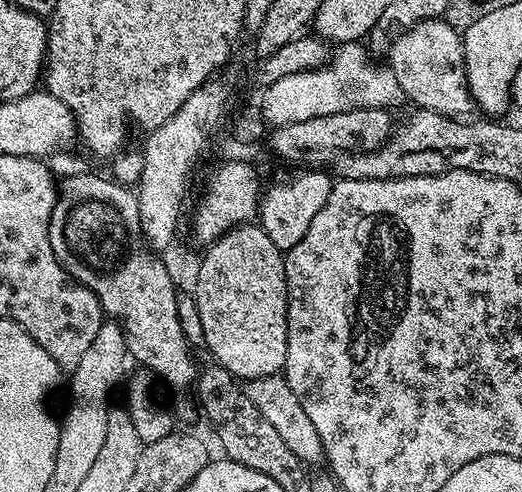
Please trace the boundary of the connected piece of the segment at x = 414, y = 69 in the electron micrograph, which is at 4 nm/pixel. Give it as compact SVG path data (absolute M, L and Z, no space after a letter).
M431 19L420 21L405 30L403 37L395 36L388 46L390 61L388 67L392 75L396 75L398 92L403 98L411 101L411 106L436 111L445 117L461 118L469 109L475 108L475 103L470 97L470 88L466 82L466 67L464 65L464 47L462 46L462 33L454 30L446 19Z

